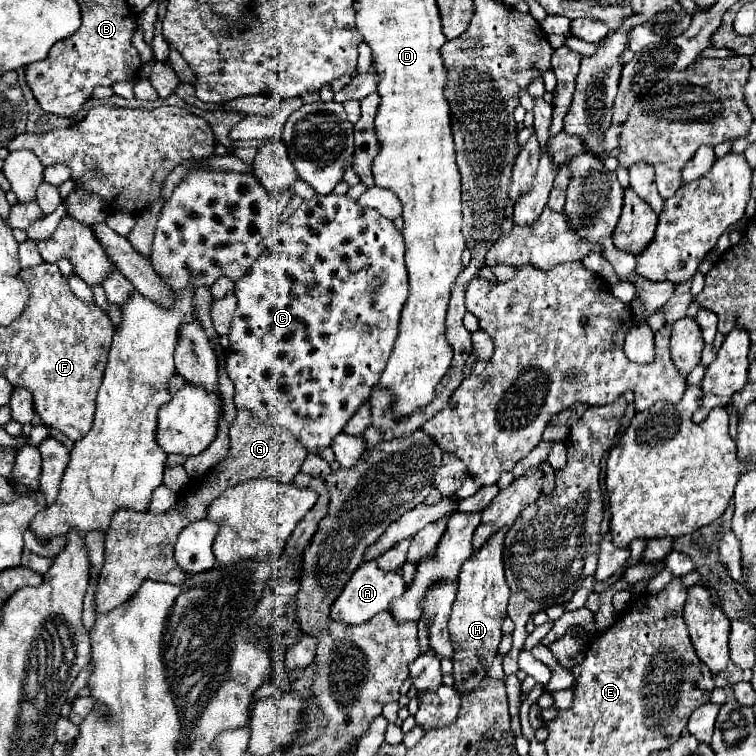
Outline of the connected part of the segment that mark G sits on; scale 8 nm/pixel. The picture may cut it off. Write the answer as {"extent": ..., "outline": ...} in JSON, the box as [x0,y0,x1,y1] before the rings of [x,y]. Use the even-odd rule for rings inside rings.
{"extent":[95,410,307,612],"outline":[[[247,410],[237,412],[237,418],[229,428],[229,436],[231,436],[231,456],[217,464],[203,480],[193,480],[183,490],[183,496],[171,510],[163,514],[153,514],[149,510],[135,512],[127,508],[115,512],[105,540],[105,564],[99,576],[97,588],[99,594],[95,594],[97,612],[109,612],[111,608],[123,604],[127,598],[135,594],[135,590],[141,586],[145,578],[169,584],[183,582],[187,574],[179,568],[179,564],[173,558],[173,544],[179,532],[187,524],[205,518],[207,506],[229,486],[253,478],[273,478],[279,482],[293,482],[293,476],[299,472],[307,456],[305,448],[291,436],[291,432],[283,428],[265,426]]]}

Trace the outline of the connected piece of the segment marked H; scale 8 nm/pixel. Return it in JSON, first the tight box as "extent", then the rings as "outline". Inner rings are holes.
{"extent":[449,528,509,694],"outline":[[[507,528],[503,532],[495,532],[479,552],[473,552],[471,558],[463,564],[461,574],[457,578],[459,590],[453,602],[451,618],[449,618],[449,632],[451,640],[455,642],[455,658],[453,658],[453,678],[455,690],[459,694],[467,690],[475,690],[479,682],[487,676],[487,668],[497,652],[501,640],[501,622],[507,616],[507,600],[509,600],[509,586],[503,574],[503,540]]]}

